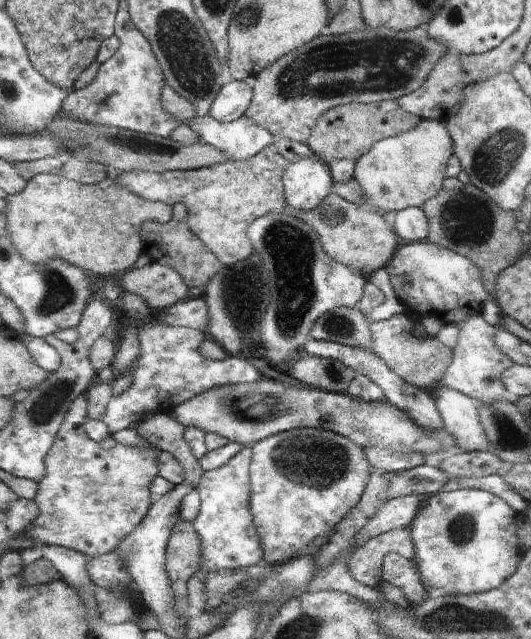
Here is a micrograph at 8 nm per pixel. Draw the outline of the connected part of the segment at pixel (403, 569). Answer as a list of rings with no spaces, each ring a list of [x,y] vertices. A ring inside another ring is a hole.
[[[396,553],[384,556],[381,565],[382,581],[397,586],[408,598],[410,605],[420,604],[430,592],[422,589],[422,584],[416,574],[416,564]]]

